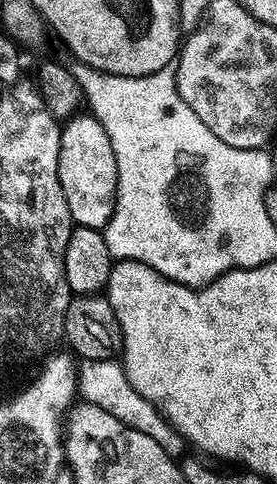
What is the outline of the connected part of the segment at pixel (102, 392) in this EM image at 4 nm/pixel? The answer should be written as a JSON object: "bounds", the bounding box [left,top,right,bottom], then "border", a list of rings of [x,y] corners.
{"bounds":[76,359,188,460],"border":[[[82,359],[76,369],[76,389],[79,396],[94,406],[98,406],[119,419],[127,429],[141,431],[156,443],[164,447],[164,451],[174,460],[185,456],[188,447],[185,438],[178,435],[154,405],[148,403],[143,396],[135,391],[127,379],[126,370],[117,360],[86,360]]]}

